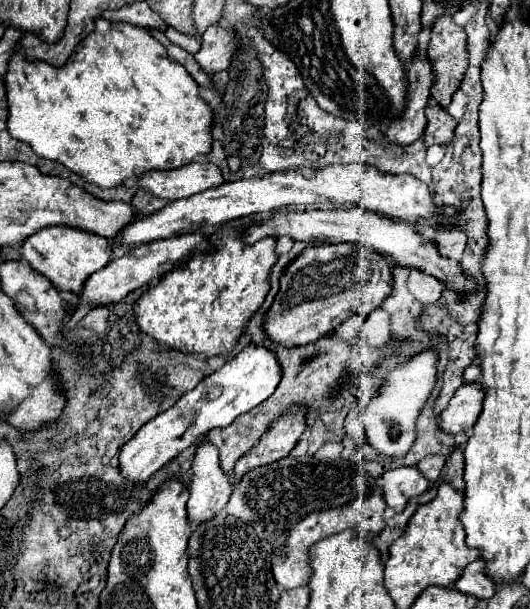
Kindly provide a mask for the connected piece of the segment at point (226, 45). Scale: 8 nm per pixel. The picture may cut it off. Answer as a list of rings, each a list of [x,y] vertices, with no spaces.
[[[212,24],[202,34],[202,48],[194,58],[208,74],[216,74],[230,66],[230,60],[238,52],[238,46],[240,42],[236,40],[234,30],[222,28],[220,24]]]

